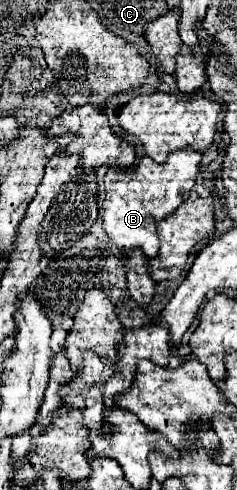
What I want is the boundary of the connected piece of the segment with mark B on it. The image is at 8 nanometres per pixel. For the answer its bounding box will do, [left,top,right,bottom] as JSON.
[102,150,202,258]

